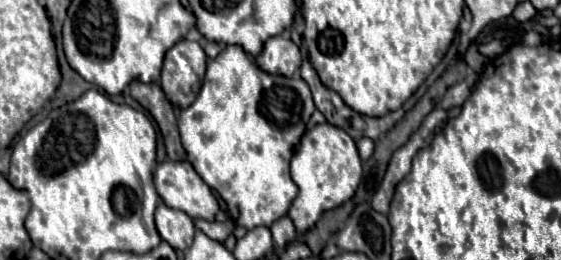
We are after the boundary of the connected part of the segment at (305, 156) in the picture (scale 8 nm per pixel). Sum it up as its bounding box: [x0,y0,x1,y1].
[289,123,361,233]

